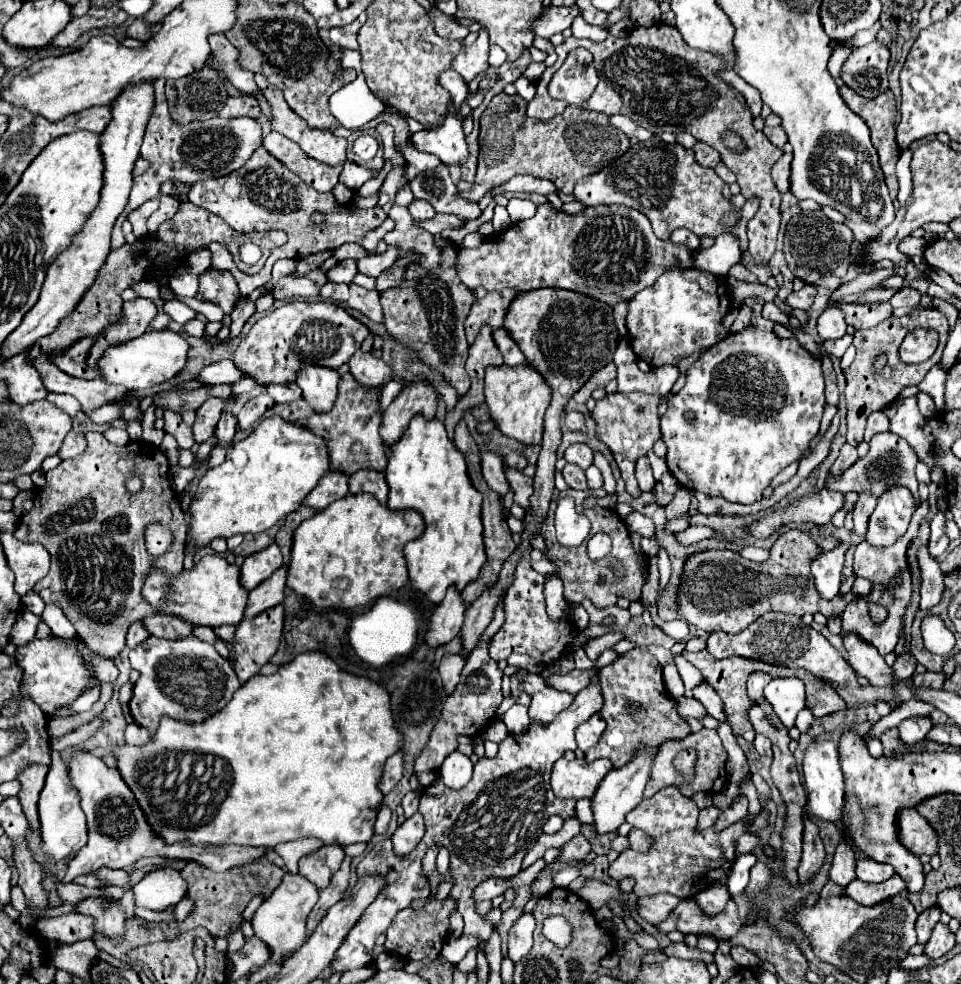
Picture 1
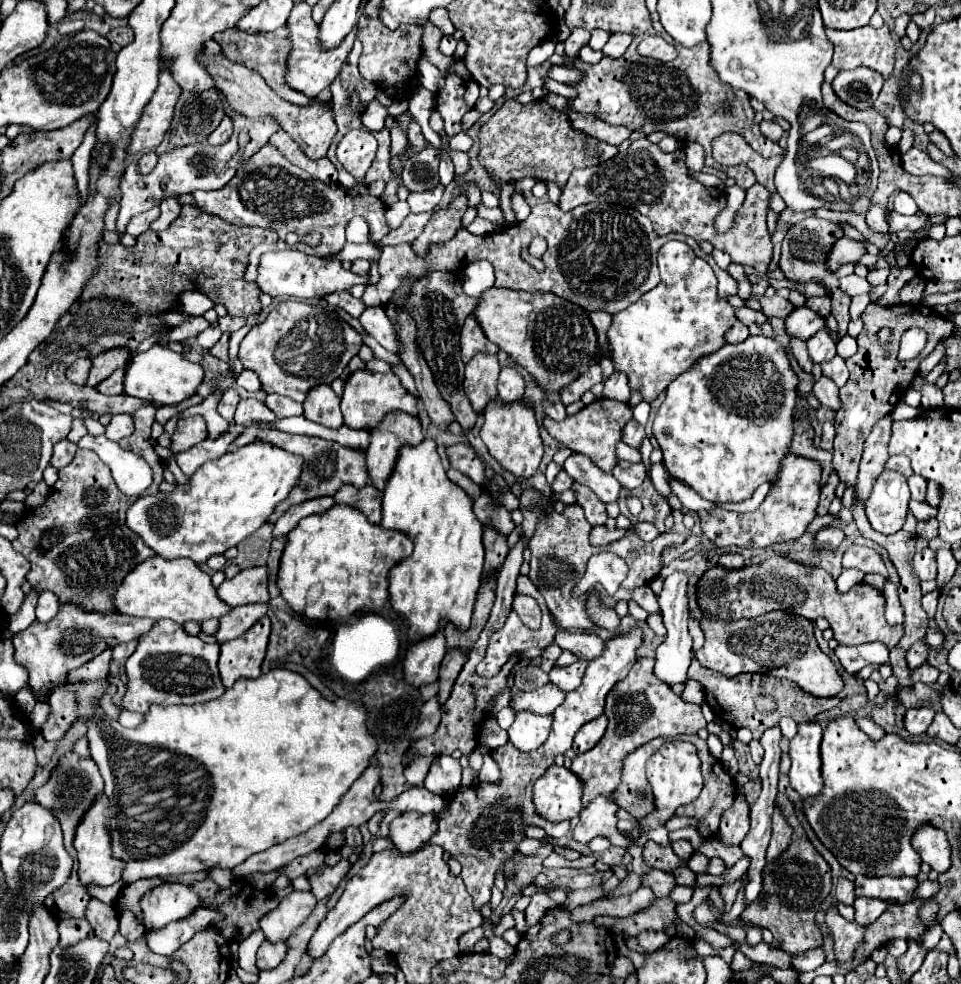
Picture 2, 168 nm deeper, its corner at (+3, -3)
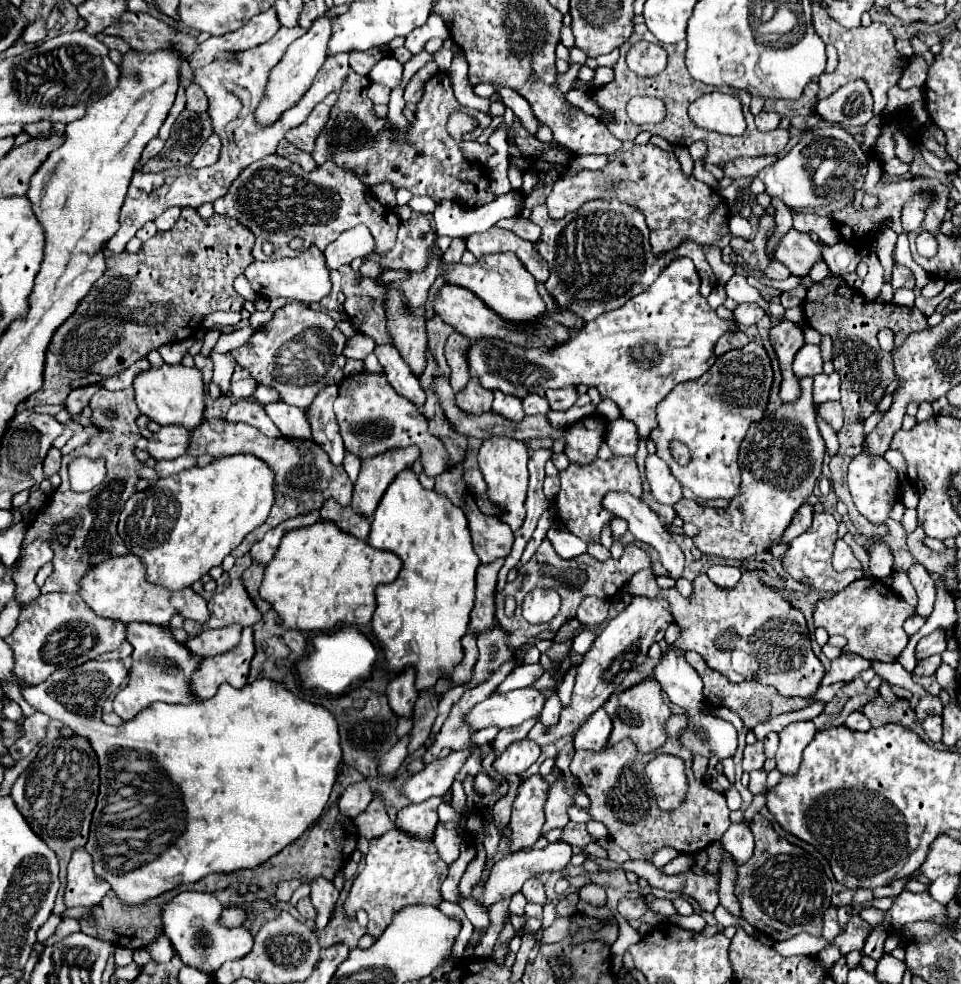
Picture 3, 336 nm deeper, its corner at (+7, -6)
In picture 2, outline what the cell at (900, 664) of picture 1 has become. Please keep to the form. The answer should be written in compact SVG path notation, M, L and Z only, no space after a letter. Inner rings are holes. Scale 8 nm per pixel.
M922 641L914 643L914 645L908 649L908 653L906 653L906 661L908 661L910 671L914 671L914 669L918 669L920 665L924 665L924 663L926 663L926 657L928 657L926 645L924 645Z

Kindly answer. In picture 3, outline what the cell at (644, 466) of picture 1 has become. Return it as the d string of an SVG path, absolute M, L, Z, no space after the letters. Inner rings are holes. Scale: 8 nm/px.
M612 456L610 460L596 458L586 466L570 462L568 470L560 472L560 480L562 480L562 486L554 498L558 518L568 532L582 538L586 544L600 542L602 528L614 520L614 514L602 508L602 498L608 492L628 492L636 498L642 498L642 480L632 456Z

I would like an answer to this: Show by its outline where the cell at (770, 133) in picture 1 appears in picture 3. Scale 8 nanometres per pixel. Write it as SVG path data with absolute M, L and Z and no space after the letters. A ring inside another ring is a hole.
M762 110L760 114L756 114L756 126L758 126L758 130L768 132L768 130L774 130L778 124L780 124L780 114L776 114L776 112Z

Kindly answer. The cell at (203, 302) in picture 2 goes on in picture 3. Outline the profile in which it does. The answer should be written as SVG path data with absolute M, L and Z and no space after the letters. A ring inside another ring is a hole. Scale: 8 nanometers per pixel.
M216 311L213 314L209 314L208 316L204 317L202 320L202 327L204 329L212 329L227 325L235 325L241 319L240 312Z

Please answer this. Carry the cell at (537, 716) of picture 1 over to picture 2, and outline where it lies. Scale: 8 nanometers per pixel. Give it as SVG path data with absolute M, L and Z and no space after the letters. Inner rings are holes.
M520 711L512 727L508 729L508 735L510 741L520 751L534 751L548 739L550 727L552 727L552 713L536 715L532 711Z

